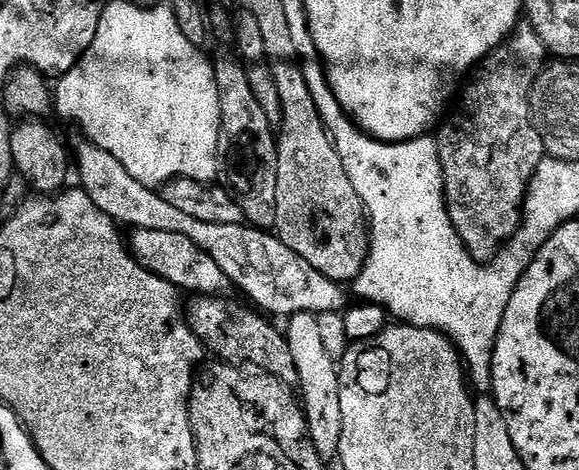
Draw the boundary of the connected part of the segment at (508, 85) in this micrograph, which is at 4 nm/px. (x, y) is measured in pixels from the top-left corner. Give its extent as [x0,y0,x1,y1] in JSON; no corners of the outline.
[437,28,548,260]

